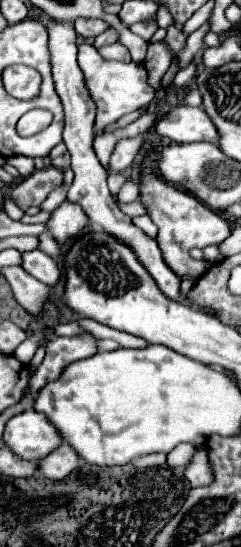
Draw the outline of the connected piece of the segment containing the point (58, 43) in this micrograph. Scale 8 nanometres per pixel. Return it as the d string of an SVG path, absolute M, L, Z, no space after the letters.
M53 22L49 26L49 50L51 50L51 64L53 64L53 80L55 80L55 88L57 94L61 96L63 108L65 108L65 132L63 132L63 142L71 154L71 170L75 172L75 180L69 188L67 200L69 202L77 202L83 206L83 212L89 216L89 227L86 233L105 232L109 236L113 236L115 240L119 240L121 244L129 246L137 260L143 264L143 268L153 276L153 280L157 282L159 290L175 300L175 302L187 302L187 296L181 294L181 278L165 264L163 254L157 246L157 242L153 238L149 238L143 230L139 230L131 218L127 214L123 214L117 206L117 200L111 196L109 188L107 188L107 170L99 164L95 150L93 150L93 140L97 136L95 132L95 102L85 86L85 78L83 72L77 64L77 34L73 24L65 24L65 22Z

